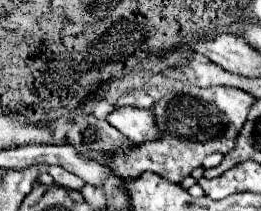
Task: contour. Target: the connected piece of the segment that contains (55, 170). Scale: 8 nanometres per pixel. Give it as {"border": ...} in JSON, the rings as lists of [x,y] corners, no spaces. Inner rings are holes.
{"border":[[[48,167],[48,173],[50,173],[50,177],[54,179],[54,183],[60,185],[60,187],[76,189],[76,191],[80,191],[80,189],[84,187],[84,181],[82,181],[80,177],[76,177],[74,173],[66,171],[64,167]]]}

